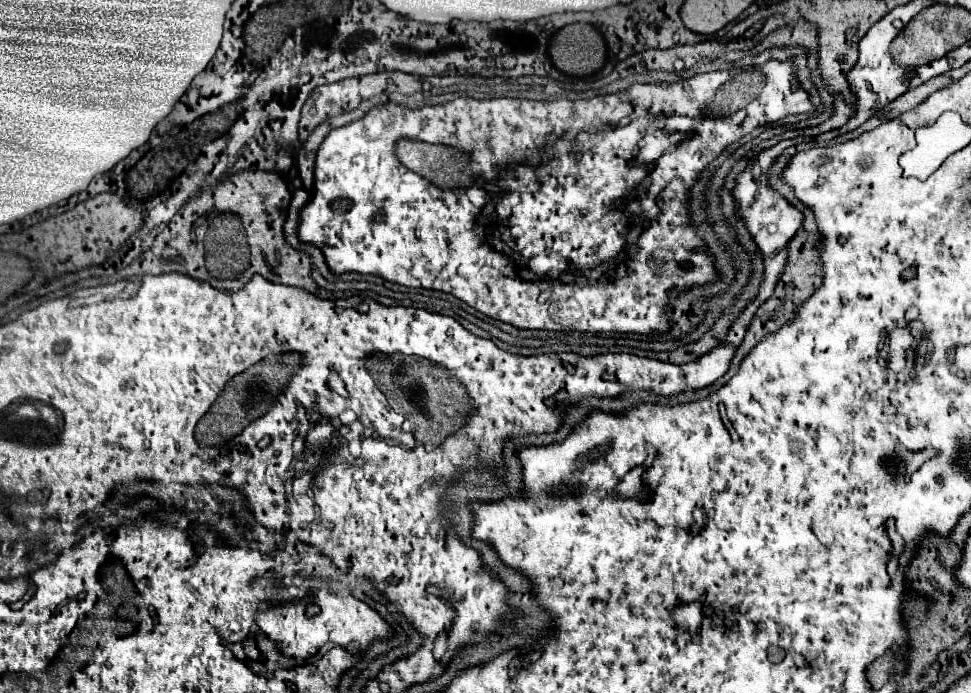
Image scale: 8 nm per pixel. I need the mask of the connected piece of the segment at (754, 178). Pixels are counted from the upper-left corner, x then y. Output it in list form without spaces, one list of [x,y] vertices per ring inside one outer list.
[[[778,142],[776,146],[764,150],[758,160],[750,162],[748,168],[742,172],[740,180],[738,180],[738,186],[734,188],[734,198],[738,202],[738,214],[744,218],[746,226],[748,226],[748,232],[752,234],[754,242],[758,244],[758,248],[762,250],[764,254],[764,268],[766,268],[766,276],[764,276],[764,284],[760,288],[760,294],[758,298],[742,312],[742,316],[734,322],[732,326],[732,332],[734,332],[734,338],[730,342],[724,342],[722,346],[728,346],[728,348],[738,348],[740,346],[740,338],[744,336],[746,328],[750,326],[756,310],[772,296],[784,268],[786,268],[786,260],[788,260],[788,242],[794,238],[794,234],[798,232],[798,228],[802,226],[804,222],[804,214],[800,210],[796,210],[782,194],[778,194],[774,188],[770,188],[768,184],[768,170],[770,166],[778,160],[778,156],[782,154],[782,142]]]

